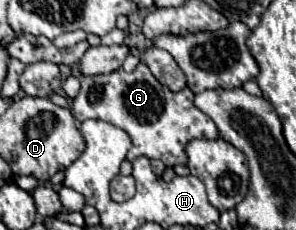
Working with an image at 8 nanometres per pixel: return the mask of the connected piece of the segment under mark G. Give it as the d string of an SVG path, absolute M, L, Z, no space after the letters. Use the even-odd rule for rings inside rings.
M141 62L133 72L115 70L111 74L99 76L81 76L81 90L71 102L71 114L83 122L89 118L105 120L121 130L125 130L133 142L127 152L127 160L139 156L157 158L165 166L173 168L175 164L185 164L185 144L193 138L215 140L217 126L193 104L193 92L189 88L173 94L167 86L157 82L151 70Z

